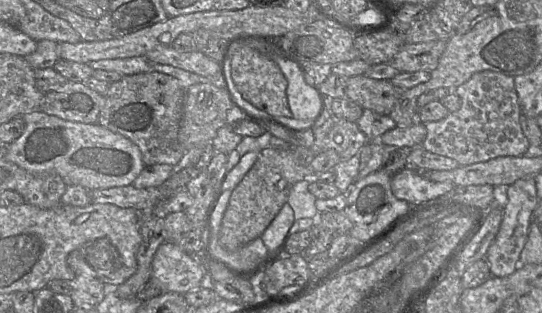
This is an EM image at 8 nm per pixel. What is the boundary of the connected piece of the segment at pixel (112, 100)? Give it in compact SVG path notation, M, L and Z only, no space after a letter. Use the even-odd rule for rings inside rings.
M157 70L124 75L120 81L112 83L104 95L104 104L97 123L136 144L145 166L175 166L184 155L178 133L185 90L176 78Z

